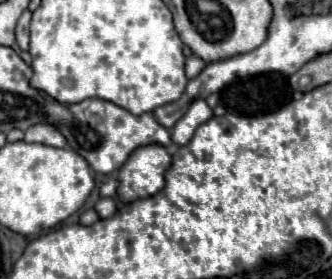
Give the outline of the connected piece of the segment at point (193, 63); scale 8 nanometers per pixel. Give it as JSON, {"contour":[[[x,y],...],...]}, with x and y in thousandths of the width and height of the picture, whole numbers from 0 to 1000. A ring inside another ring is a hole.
{"contour":[[[575,194],[575,201],[563,208],[563,229],[557,229],[563,272],[593,272],[593,265],[611,251],[611,237],[617,237],[617,222],[611,222],[605,208],[593,208],[587,194]]]}

